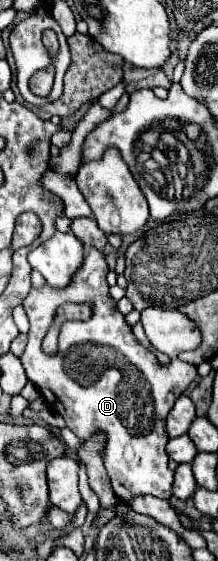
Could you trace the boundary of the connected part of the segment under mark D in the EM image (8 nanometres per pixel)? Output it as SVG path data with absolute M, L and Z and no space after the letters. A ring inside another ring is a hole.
M89 249L85 255L85 267L77 271L77 279L65 291L49 291L49 287L33 289L23 301L27 317L31 321L29 343L19 357L27 379L41 389L49 389L65 407L65 423L79 437L89 439L95 431L107 433L105 467L113 483L113 491L119 499L131 499L135 495L153 495L159 499L171 497L173 471L169 471L169 457L165 445L169 441L165 431L165 417L171 411L179 395L197 377L191 363L173 359L163 367L155 355L139 345L125 315L117 309L117 301L109 295L105 275L109 267L105 257L97 249ZM63 303L95 303L95 313L89 321L65 321L59 329L59 351L47 357L41 351L41 341L47 329L53 325L57 309Z

